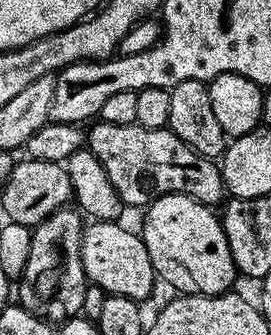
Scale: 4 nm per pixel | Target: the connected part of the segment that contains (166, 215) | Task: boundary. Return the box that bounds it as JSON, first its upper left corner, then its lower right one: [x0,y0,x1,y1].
[142,193,238,295]

